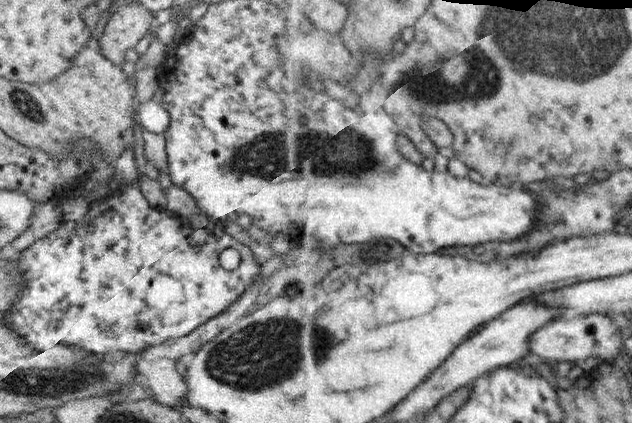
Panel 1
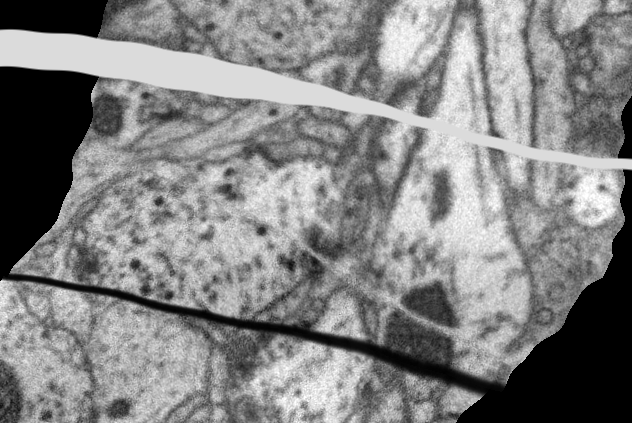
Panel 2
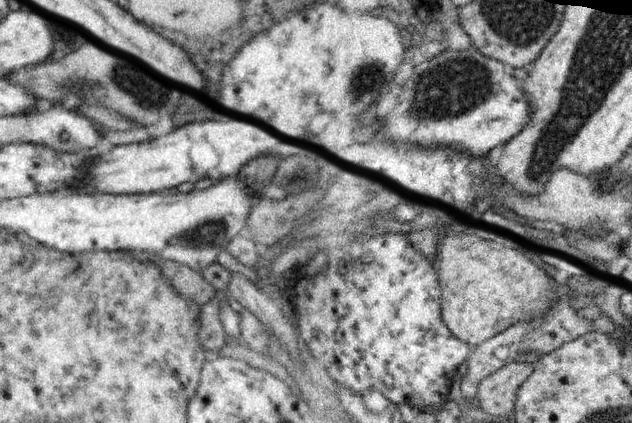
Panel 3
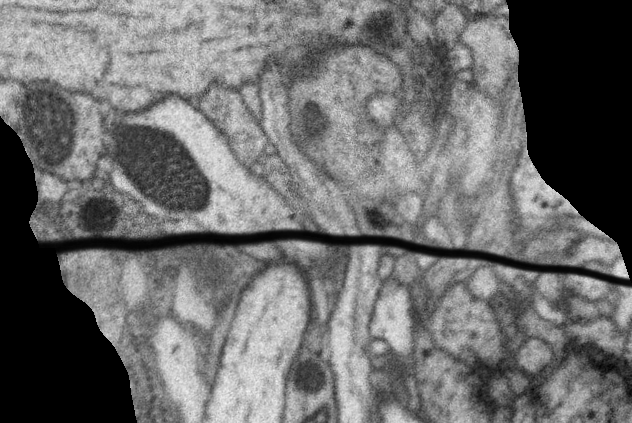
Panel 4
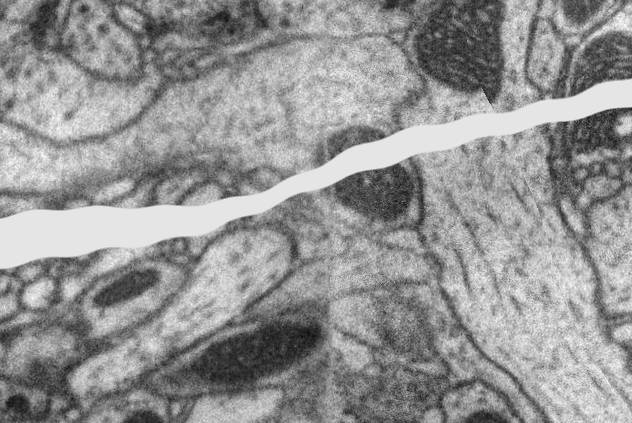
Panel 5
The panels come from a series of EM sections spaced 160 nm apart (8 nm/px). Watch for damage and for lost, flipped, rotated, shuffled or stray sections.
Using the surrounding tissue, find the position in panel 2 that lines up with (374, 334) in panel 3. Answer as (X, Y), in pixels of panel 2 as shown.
(172, 236)

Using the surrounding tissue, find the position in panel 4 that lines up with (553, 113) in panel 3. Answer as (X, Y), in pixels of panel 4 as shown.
(120, 45)

